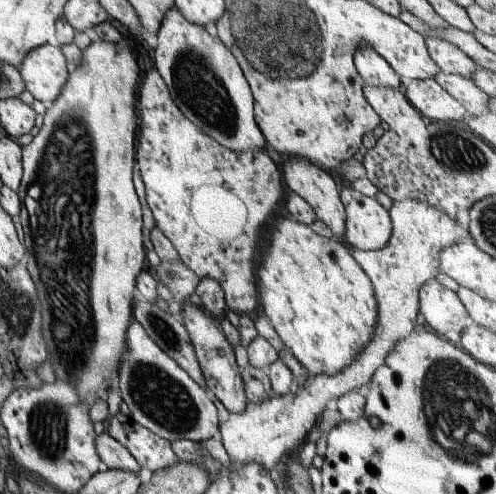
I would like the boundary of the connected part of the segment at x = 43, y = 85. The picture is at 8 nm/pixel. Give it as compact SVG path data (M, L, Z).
M46 43L32 49L18 71L27 91L48 106L64 88L70 69L59 45Z

